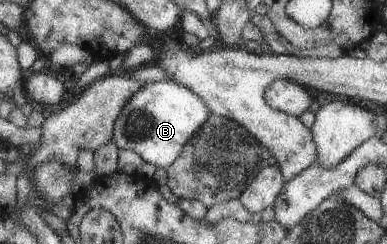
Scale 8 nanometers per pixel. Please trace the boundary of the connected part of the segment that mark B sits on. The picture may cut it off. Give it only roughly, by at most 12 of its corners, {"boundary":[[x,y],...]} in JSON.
{"boundary":[[173,79],[147,83],[113,141],[170,167],[212,114]]}

